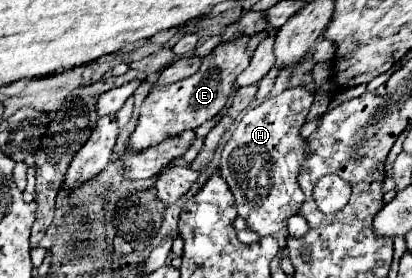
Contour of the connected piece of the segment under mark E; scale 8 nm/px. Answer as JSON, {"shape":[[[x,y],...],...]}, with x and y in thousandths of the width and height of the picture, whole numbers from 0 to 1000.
{"shape":[[[575,137],[541,151],[517,194],[493,209],[493,237],[454,288],[434,288],[405,309],[376,309],[342,374],[337,439],[318,482],[308,525],[323,547],[357,540],[391,518],[400,496],[434,489],[449,468],[473,468],[493,439],[522,424],[551,374],[556,345],[570,331],[570,281],[600,245],[609,201],[600,180],[600,137]]]}

